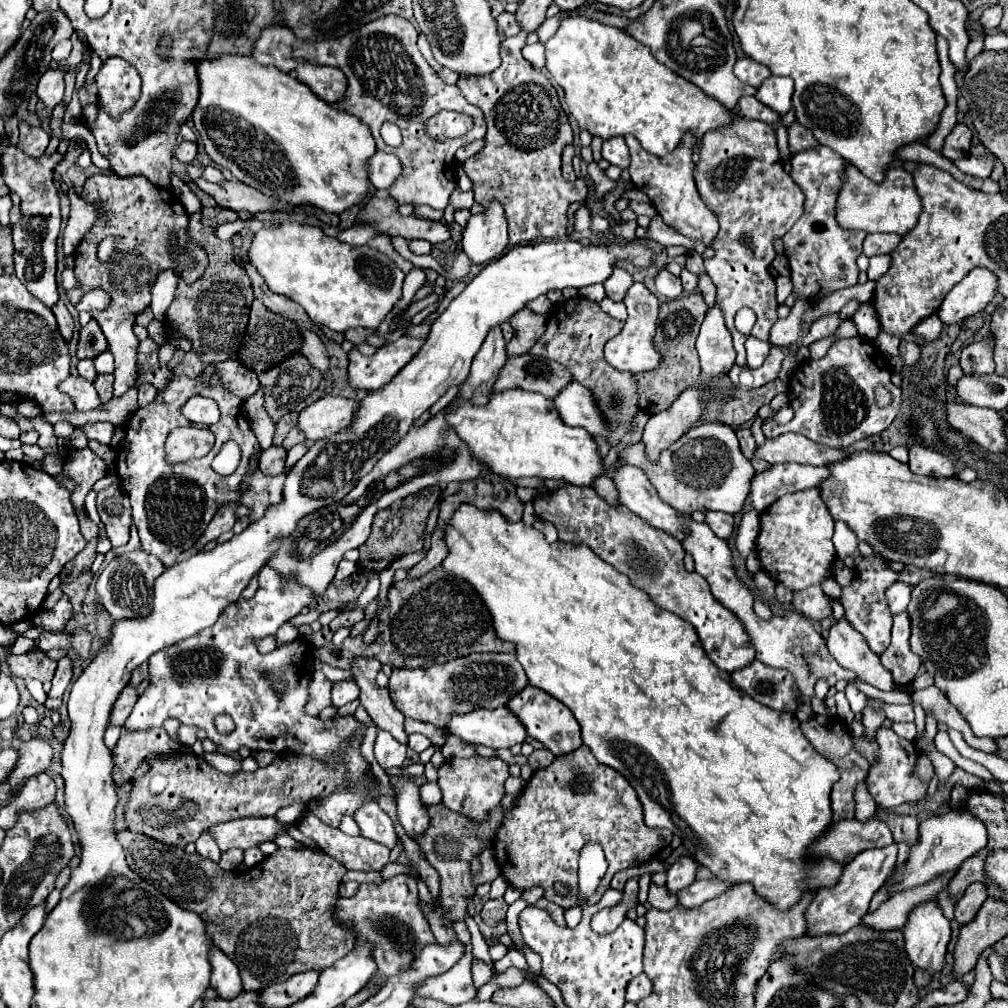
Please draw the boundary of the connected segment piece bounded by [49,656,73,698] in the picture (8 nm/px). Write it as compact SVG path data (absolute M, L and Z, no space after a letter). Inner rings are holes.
M65 656L57 664L57 670L55 670L55 676L53 676L53 688L51 688L49 696L53 696L53 698L55 696L63 696L71 676L73 676L73 666L71 666L71 660Z

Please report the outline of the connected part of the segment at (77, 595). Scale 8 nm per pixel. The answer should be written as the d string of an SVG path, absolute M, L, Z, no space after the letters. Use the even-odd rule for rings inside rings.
M87 568L87 572L79 574L75 580L61 584L63 594L69 598L69 602L73 606L73 616L81 612L81 604L83 604L83 598L87 594L87 588L91 582L93 582L93 572L91 572L91 568Z

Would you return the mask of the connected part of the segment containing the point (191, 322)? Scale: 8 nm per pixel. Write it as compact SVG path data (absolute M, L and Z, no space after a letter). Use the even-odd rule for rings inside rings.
M201 212L189 216L189 234L195 242L199 242L205 248L209 256L209 266L205 270L205 276L195 284L177 286L165 322L169 324L169 328L179 330L193 342L193 350L203 362L217 364L229 360L239 350L249 320L249 308L255 296L249 276L235 262L233 242L219 240L215 236L215 228L203 226Z

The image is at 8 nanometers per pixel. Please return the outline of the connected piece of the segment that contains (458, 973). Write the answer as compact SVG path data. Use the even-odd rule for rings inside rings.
M464 921L453 923L457 938L466 945L463 958L449 970L439 976L427 978L419 988L417 996L423 998L435 998L445 1004L463 1004L471 1002L477 994L473 982L471 982L471 962L473 958L471 934Z

